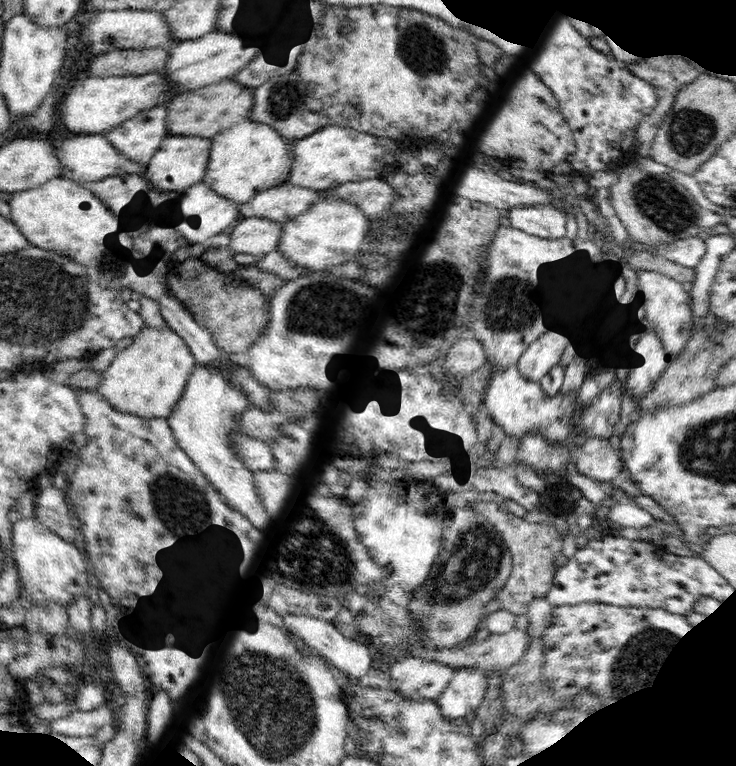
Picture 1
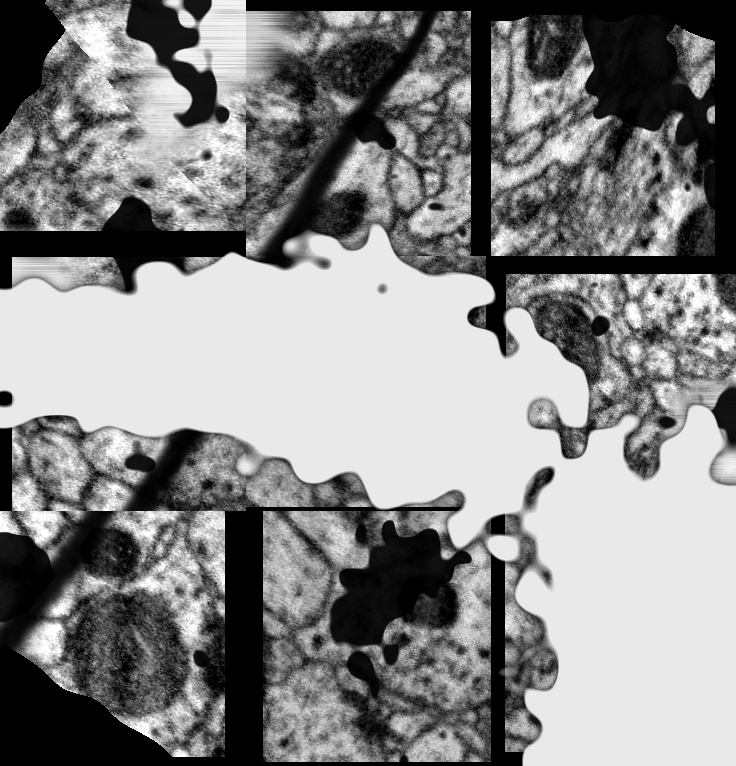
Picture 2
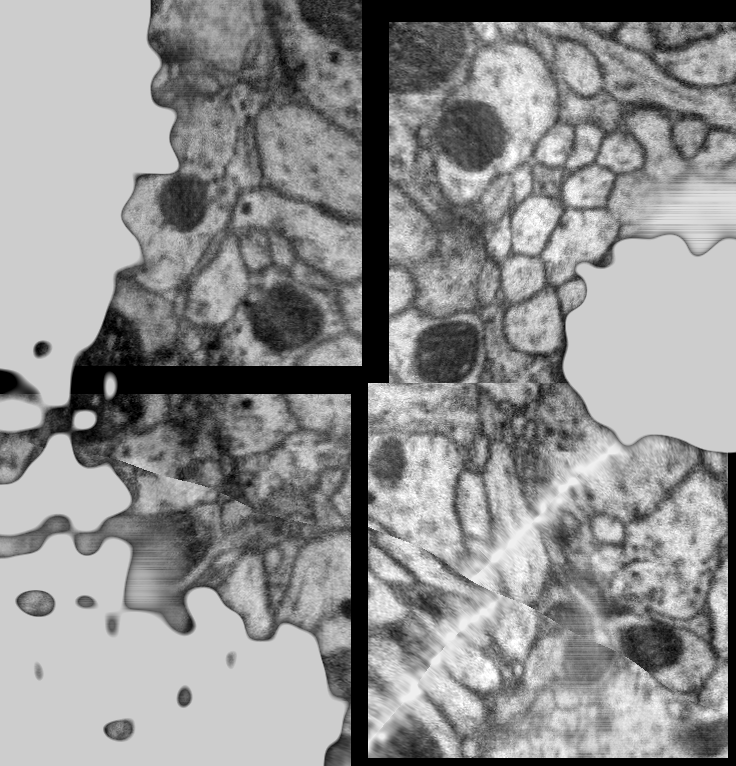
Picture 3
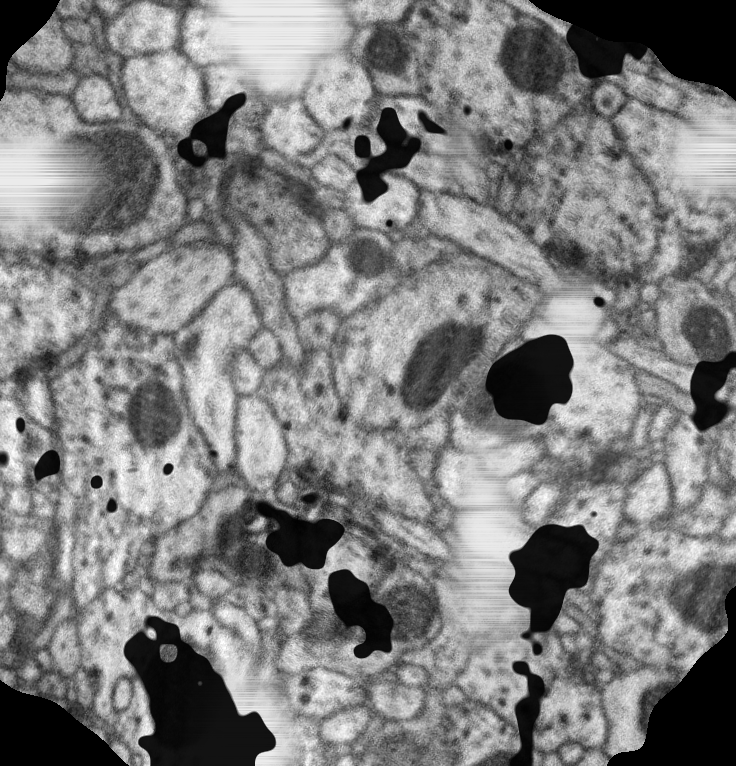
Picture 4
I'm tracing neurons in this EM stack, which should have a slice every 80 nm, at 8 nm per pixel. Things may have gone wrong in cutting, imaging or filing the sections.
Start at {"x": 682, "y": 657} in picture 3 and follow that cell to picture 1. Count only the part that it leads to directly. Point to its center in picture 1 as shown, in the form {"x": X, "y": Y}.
{"x": 710, "y": 112}

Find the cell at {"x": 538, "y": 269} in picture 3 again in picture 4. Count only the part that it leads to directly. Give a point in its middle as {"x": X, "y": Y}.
{"x": 333, "y": 172}

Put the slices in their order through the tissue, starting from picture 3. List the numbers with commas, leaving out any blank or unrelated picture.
3, 2, 1, 4

